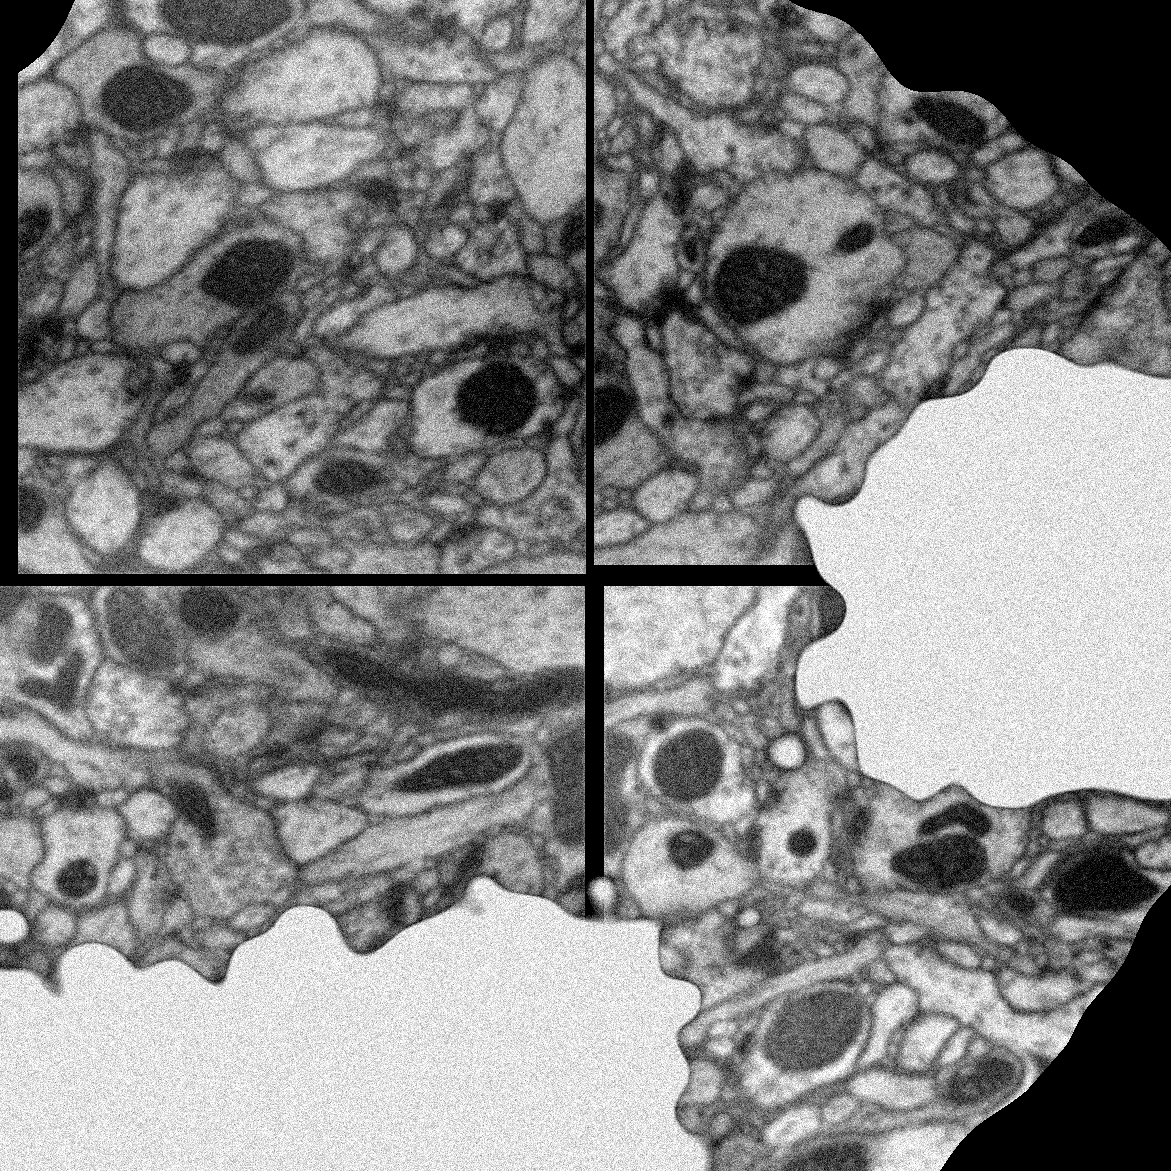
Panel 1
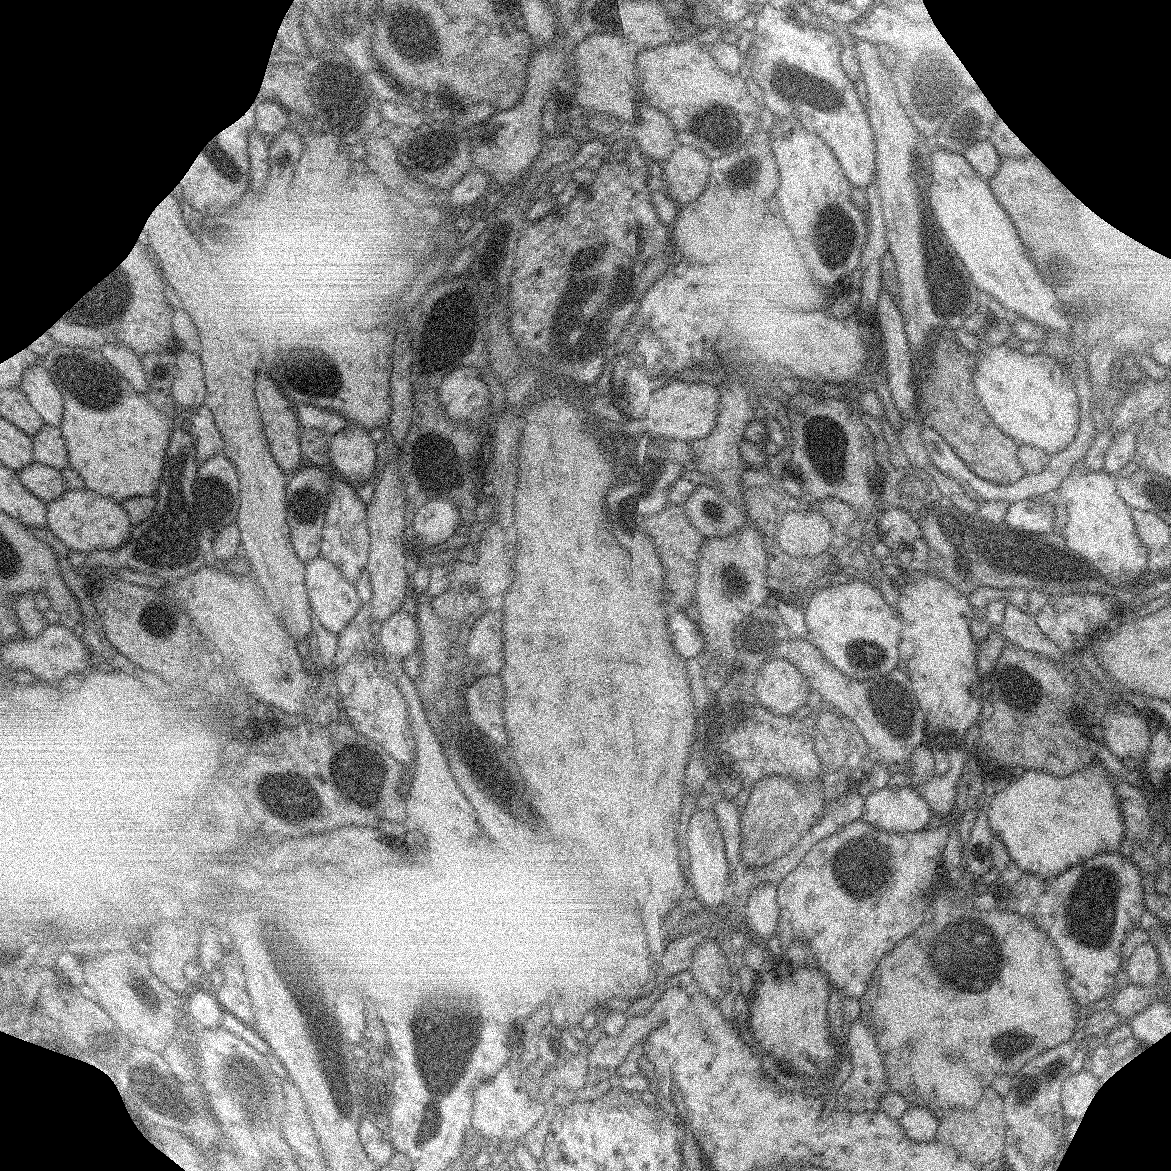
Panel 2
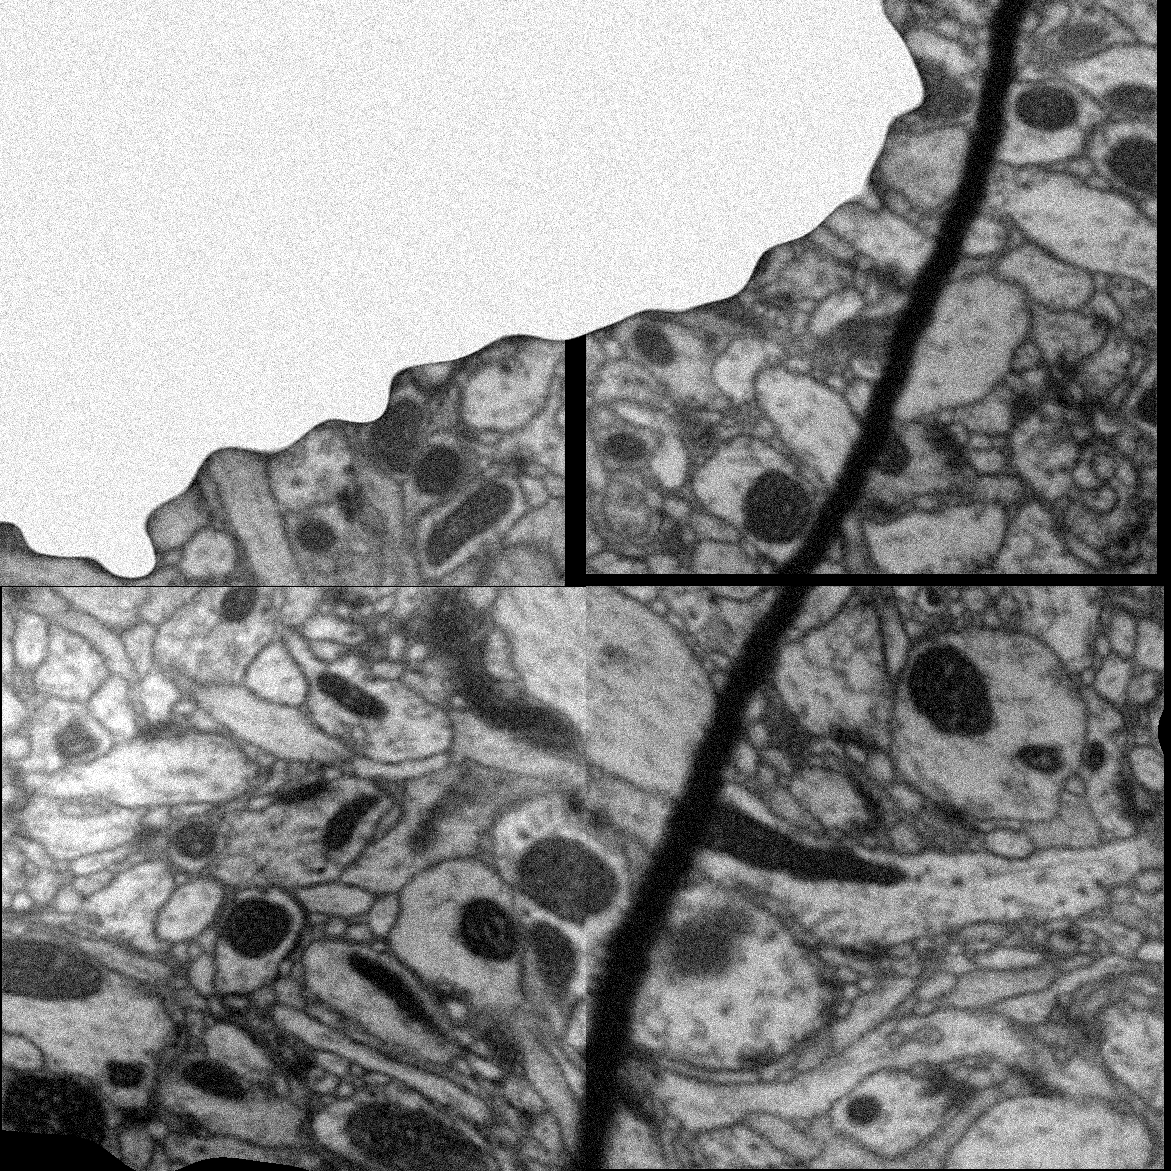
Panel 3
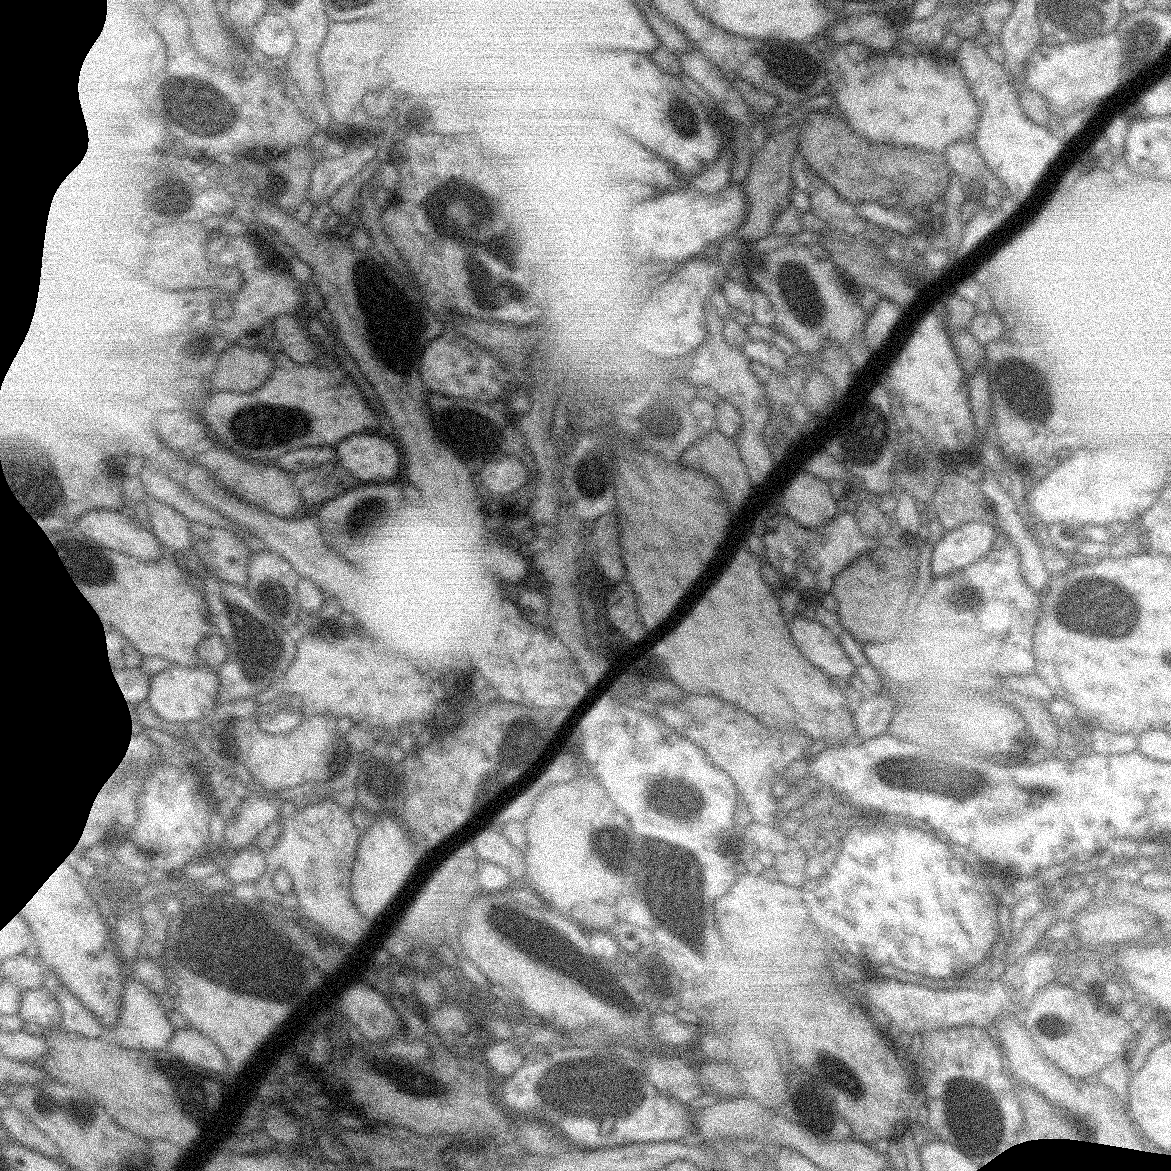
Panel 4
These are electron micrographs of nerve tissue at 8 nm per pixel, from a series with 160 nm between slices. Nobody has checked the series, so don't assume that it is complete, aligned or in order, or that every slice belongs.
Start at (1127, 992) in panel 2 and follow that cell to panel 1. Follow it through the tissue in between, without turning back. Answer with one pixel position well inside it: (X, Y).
(835, 153)

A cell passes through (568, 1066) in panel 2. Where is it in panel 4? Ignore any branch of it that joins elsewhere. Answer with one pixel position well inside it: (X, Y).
(789, 866)

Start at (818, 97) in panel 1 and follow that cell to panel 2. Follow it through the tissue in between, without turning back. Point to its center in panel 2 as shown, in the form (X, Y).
(1156, 1023)

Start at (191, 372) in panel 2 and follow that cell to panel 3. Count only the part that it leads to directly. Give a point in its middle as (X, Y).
(33, 640)

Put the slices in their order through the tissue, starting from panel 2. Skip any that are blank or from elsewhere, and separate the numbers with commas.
2, 4, 3, 1

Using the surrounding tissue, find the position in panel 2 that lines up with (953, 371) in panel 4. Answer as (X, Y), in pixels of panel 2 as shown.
(963, 653)

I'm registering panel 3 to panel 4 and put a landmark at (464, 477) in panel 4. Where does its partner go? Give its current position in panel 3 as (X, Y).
(299, 578)

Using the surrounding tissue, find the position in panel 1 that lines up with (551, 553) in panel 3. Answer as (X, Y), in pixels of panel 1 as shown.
(402, 569)

